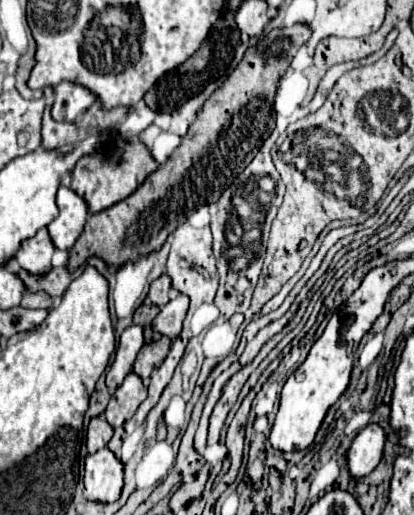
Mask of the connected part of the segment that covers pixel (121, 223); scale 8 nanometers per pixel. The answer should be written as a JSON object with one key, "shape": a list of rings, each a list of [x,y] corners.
{"shape":[[[291,25],[273,29],[259,39],[255,47],[249,47],[225,83],[203,103],[197,119],[189,125],[187,135],[169,159],[161,163],[159,169],[149,175],[133,195],[129,195],[129,199],[121,199],[121,203],[87,217],[81,237],[71,247],[67,267],[75,271],[91,255],[103,257],[111,267],[121,267],[127,261],[137,259],[141,253],[161,249],[167,235],[181,223],[181,215],[189,215],[197,209],[199,199],[205,199],[205,205],[217,201],[221,191],[225,191],[225,187],[229,187],[253,161],[263,141],[275,129],[273,93],[277,81],[287,71],[297,49],[307,43],[309,37],[311,31],[307,25]]]}

